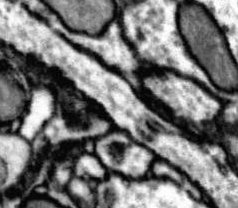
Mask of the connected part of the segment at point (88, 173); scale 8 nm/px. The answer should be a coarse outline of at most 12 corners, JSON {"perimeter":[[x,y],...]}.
{"perimeter":[[95,154],[77,156],[73,172],[83,180],[99,182],[107,170]]}

